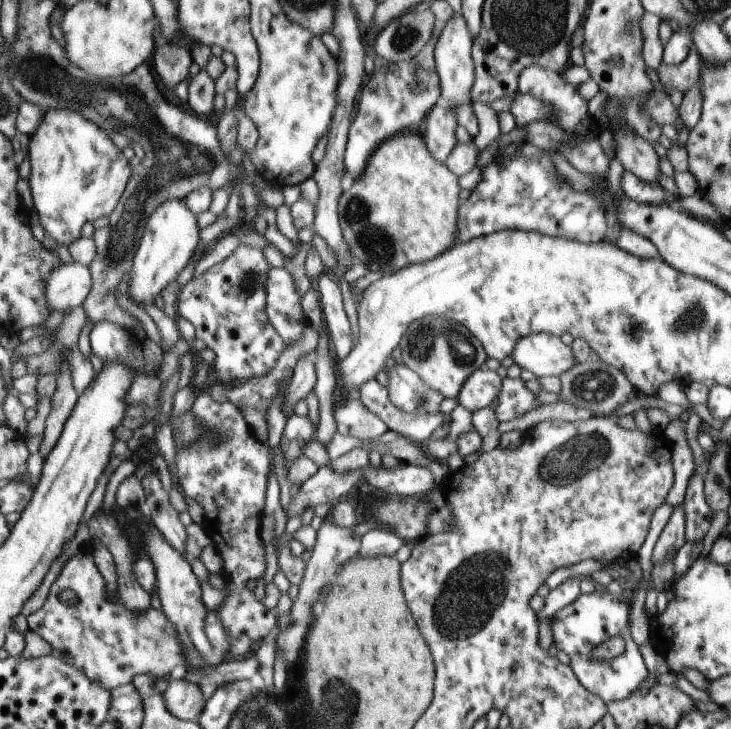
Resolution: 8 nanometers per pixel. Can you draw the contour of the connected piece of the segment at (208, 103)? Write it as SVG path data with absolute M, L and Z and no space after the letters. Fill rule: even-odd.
M202 68L191 78L188 92L188 104L199 116L209 116L215 108L216 80Z

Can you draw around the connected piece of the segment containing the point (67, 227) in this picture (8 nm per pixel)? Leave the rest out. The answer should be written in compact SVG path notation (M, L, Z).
M57 108L45 113L41 126L29 138L27 150L31 165L29 184L34 196L33 208L38 213L42 228L59 244L67 247L75 244L81 238L85 222L92 223L103 216L110 217L124 198L132 177L131 164L123 156L122 150L111 142L109 135L107 130L81 112L71 108Z

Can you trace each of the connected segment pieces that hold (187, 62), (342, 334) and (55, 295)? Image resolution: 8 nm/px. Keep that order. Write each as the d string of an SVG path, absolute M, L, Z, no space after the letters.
M171 43L159 46L152 61L159 78L169 90L175 90L189 78L189 68L193 62L191 51Z
M324 271L317 279L321 299L321 306L325 315L328 334L332 341L333 350L337 361L351 354L355 348L355 332L353 324L343 306L343 292L339 284L333 282L331 276Z
M73 260L63 263L53 274L49 274L47 295L53 312L66 310L69 313L84 306L93 290L93 274L89 265Z

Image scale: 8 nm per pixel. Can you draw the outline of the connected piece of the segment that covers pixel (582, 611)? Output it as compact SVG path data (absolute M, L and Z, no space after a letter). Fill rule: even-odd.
M596 587L591 594L579 594L567 608L563 608L552 618L551 631L555 648L567 654L569 666L575 671L585 690L597 695L597 698L606 703L623 700L635 693L648 674L637 649L638 645L631 640L629 613L630 608L618 596L608 593L602 587ZM611 636L623 638L623 654L609 662L593 660L593 648Z

